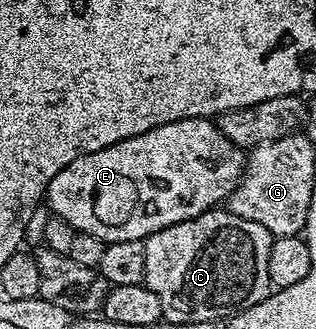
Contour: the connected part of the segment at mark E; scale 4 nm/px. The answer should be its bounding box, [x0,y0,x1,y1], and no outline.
[44,118,246,244]

